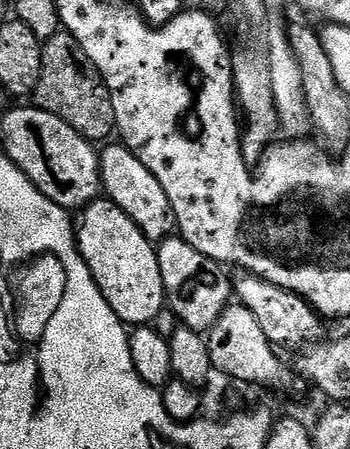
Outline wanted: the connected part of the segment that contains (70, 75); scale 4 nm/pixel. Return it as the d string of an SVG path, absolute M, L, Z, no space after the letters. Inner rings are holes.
M60 30L42 43L42 73L34 92L35 106L66 121L82 138L89 141L108 139L116 131L114 105L104 79L86 57L73 35Z

